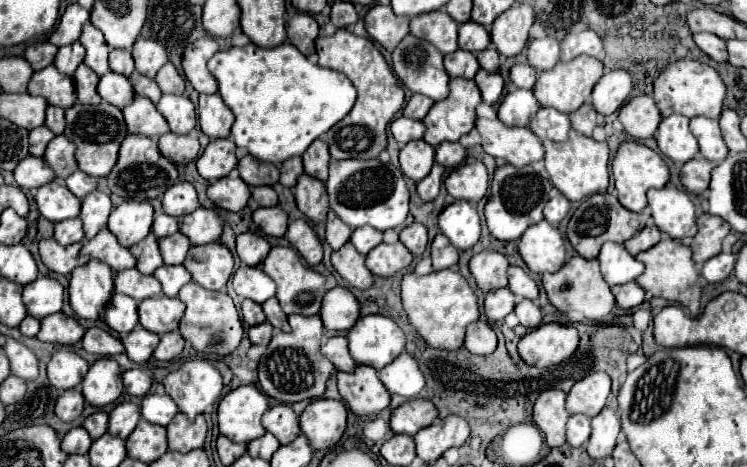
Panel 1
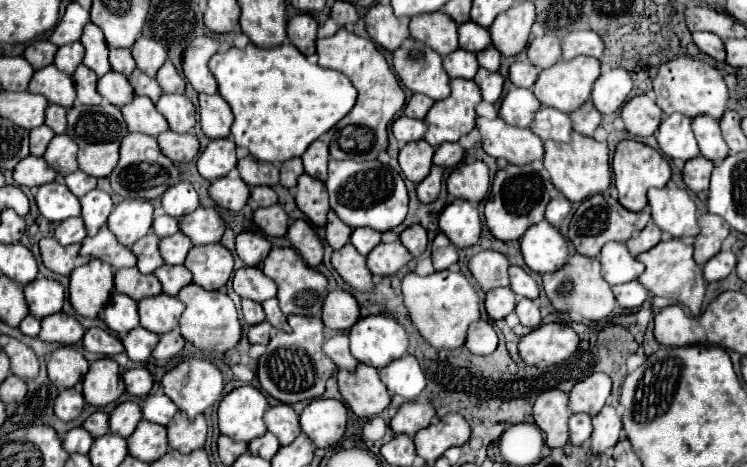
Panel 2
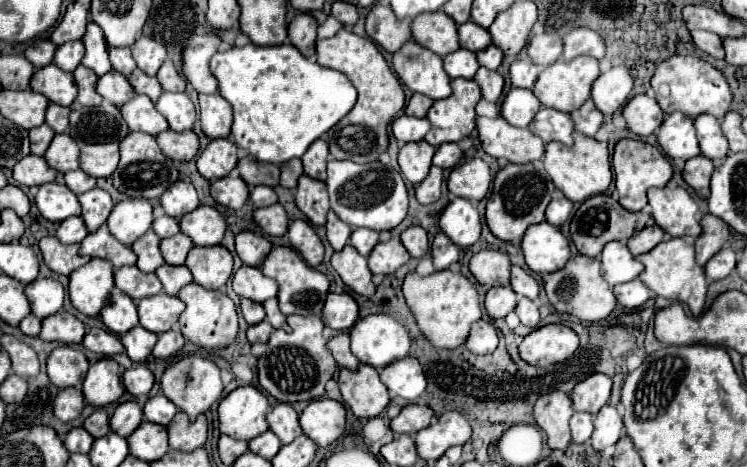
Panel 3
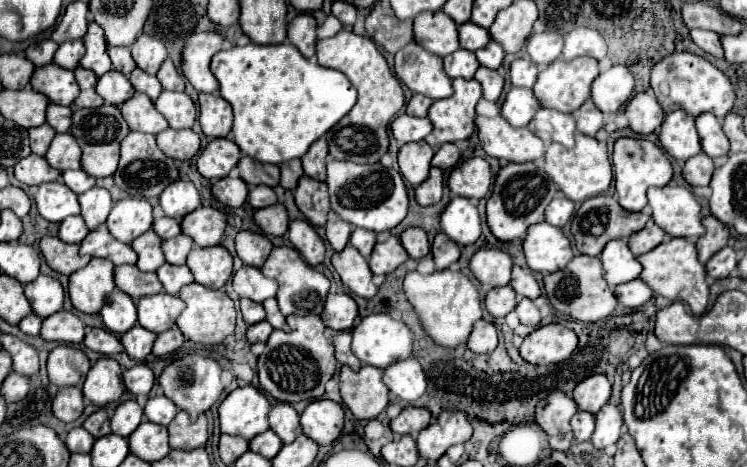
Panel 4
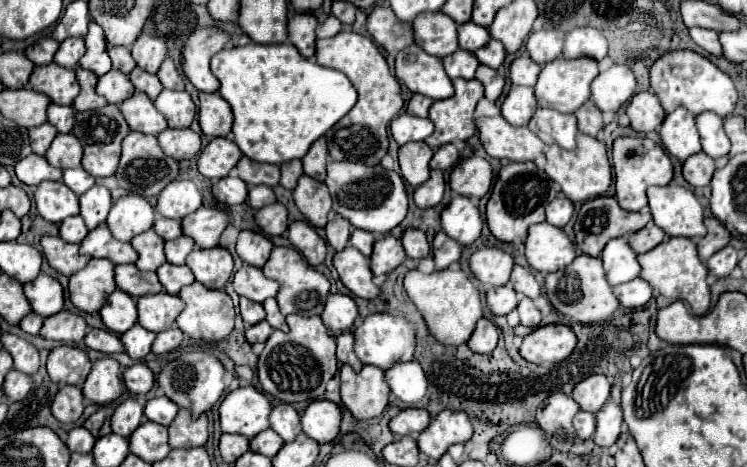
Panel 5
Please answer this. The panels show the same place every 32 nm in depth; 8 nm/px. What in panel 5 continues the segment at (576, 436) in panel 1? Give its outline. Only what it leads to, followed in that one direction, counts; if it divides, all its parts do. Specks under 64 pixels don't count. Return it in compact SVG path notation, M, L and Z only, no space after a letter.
M578 412L574 420L574 428L580 440L592 438L592 434L596 432L596 416L592 412Z

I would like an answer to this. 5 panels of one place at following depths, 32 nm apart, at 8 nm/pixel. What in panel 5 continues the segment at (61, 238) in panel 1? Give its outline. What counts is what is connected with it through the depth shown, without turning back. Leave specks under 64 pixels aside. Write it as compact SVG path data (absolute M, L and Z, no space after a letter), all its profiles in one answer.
M72 216L60 224L60 238L64 242L82 242L88 234L88 228L82 216Z

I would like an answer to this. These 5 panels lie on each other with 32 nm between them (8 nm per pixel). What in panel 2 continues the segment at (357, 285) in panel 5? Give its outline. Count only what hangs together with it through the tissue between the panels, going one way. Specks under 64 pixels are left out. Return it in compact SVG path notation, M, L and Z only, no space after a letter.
M346 244L342 250L336 250L332 254L332 266L342 276L346 284L350 284L358 292L372 292L374 282L372 274L366 266L366 256L358 254L358 250L352 244Z

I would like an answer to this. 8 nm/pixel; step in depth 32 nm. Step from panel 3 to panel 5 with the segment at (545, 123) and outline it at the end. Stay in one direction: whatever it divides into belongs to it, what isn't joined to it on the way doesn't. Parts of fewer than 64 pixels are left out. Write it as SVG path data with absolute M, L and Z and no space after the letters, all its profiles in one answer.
M538 108L528 128L532 128L532 132L536 132L546 146L558 144L564 150L576 148L578 124L574 114L560 114L550 108Z

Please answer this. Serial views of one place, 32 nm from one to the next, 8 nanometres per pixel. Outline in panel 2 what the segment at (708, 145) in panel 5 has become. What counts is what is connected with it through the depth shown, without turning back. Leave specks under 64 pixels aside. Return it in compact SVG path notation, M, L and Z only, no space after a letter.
M696 116L692 120L692 128L700 146L700 154L708 160L724 160L728 156L726 140L720 132L720 122L712 116Z

